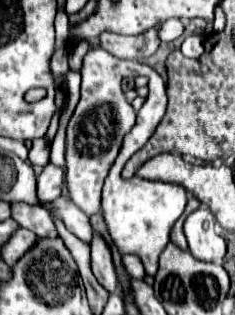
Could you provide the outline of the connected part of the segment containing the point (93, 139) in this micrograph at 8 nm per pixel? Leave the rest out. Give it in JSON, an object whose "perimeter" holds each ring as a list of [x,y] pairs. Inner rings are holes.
{"perimeter":[[[94,48],[84,56],[82,64],[82,94],[80,102],[70,118],[66,130],[66,166],[68,166],[68,194],[70,200],[86,214],[94,216],[100,212],[100,192],[118,150],[122,148],[124,136],[136,122],[136,112],[126,100],[122,80],[126,76],[138,76],[142,70],[140,62],[120,60],[102,48]]]}

